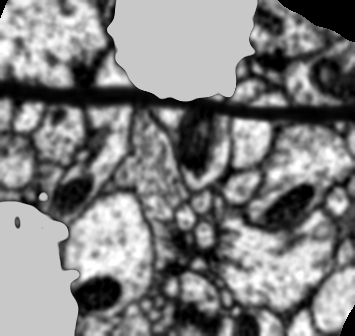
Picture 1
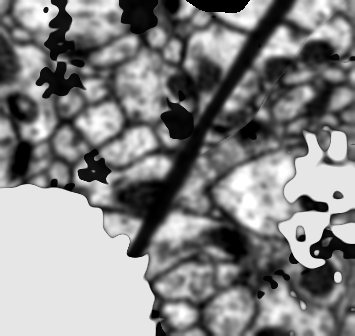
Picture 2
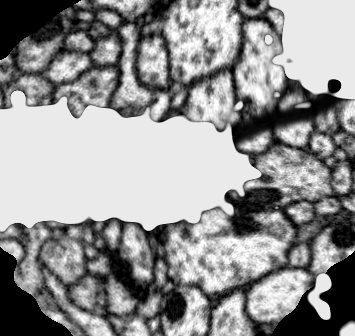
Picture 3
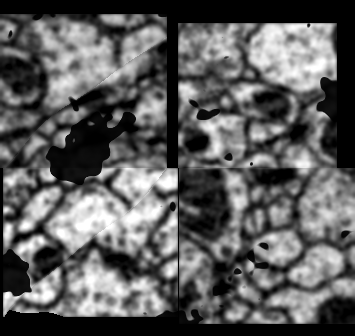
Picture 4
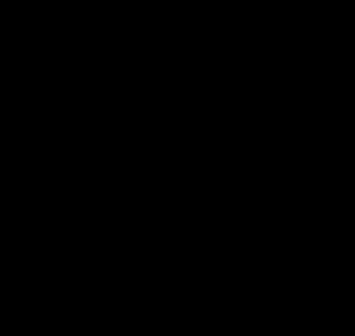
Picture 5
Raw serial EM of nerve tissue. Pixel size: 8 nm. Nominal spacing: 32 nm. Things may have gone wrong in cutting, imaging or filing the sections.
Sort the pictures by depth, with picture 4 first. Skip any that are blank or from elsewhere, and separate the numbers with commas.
4, 1, 3, 2

